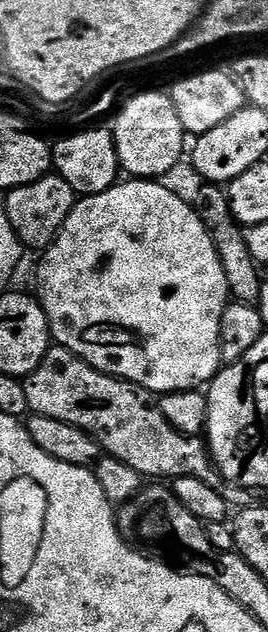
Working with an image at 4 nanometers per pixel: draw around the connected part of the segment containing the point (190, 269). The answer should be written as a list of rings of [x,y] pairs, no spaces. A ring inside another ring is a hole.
[[[130,178],[127,179],[127,184],[125,182],[119,182],[110,188],[106,192],[101,192],[95,196],[84,196],[81,197],[75,203],[74,209],[70,211],[70,216],[66,219],[66,228],[72,230],[75,228],[75,232],[71,234],[70,241],[66,244],[66,257],[63,260],[58,260],[54,264],[54,272],[50,272],[46,276],[46,281],[42,284],[42,296],[40,295],[40,303],[43,310],[46,312],[46,317],[50,323],[50,335],[52,337],[53,343],[59,348],[66,348],[74,356],[79,356],[86,364],[90,364],[98,372],[102,372],[105,376],[113,376],[116,380],[125,380],[127,384],[133,384],[139,389],[145,390],[147,393],[153,394],[153,392],[158,392],[157,394],[173,394],[176,392],[193,392],[195,390],[201,389],[203,386],[209,385],[213,381],[214,377],[218,375],[220,369],[223,367],[222,363],[222,319],[226,313],[228,307],[228,301],[231,299],[230,287],[228,282],[224,278],[224,270],[220,266],[220,258],[216,254],[216,246],[212,242],[212,238],[208,234],[208,230],[204,226],[204,222],[196,211],[195,205],[192,203],[185,204],[176,193],[170,188],[165,188],[165,183],[155,182],[150,178]]]

